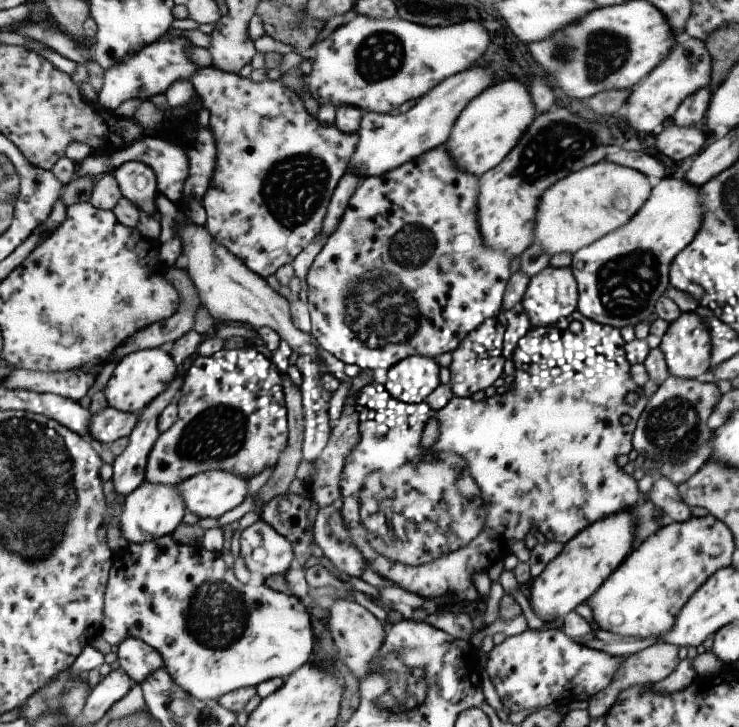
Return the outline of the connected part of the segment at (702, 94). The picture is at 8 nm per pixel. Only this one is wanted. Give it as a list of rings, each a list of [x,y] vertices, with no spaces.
[[[708,87],[700,88],[692,96],[685,98],[673,114],[673,123],[684,128],[699,126],[704,116],[706,116],[706,112],[708,112],[711,96]]]

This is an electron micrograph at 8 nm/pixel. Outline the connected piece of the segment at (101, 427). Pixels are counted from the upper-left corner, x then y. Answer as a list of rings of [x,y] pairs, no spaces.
[[[109,406],[92,415],[89,439],[98,440],[100,444],[109,447],[115,440],[130,436],[139,420],[140,413],[125,413]]]

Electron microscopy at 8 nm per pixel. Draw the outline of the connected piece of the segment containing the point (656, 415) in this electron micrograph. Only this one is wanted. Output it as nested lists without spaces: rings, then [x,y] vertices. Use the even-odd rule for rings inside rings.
[[[669,375],[637,420],[631,440],[634,450],[654,460],[660,476],[666,476],[675,485],[686,482],[710,460],[710,440],[714,432],[708,428],[708,418],[722,395],[714,382],[680,380]]]

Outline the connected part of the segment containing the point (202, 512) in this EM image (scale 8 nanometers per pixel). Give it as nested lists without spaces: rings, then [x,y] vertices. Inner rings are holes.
[[[208,470],[177,484],[186,513],[198,518],[220,518],[244,502],[248,480],[224,472]]]

